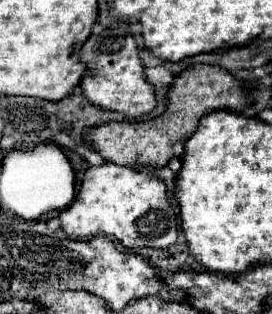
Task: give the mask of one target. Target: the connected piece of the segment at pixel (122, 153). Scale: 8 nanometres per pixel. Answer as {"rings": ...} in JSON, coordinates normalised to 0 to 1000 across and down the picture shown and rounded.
{"rings":[[[717,201],[636,252],[629,283],[614,296],[614,347],[599,366],[518,392],[386,392],[364,404],[327,404],[305,424],[305,443],[386,513],[415,513],[460,532],[489,532],[489,525],[599,532],[636,500],[629,462],[643,449],[688,449],[717,424],[724,392],[746,366],[805,347],[886,360],[901,341],[908,341],[908,315],[893,303],[886,264],[857,239],[842,239],[835,220],[798,207]]]}

